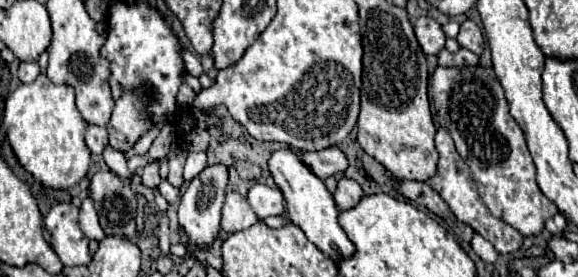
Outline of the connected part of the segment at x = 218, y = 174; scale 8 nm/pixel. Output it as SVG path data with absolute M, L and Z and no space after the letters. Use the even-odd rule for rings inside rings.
M219 163L213 167L205 167L185 189L179 203L179 225L185 229L189 247L199 247L201 251L209 251L221 231L221 207L225 199L227 187L227 169Z

